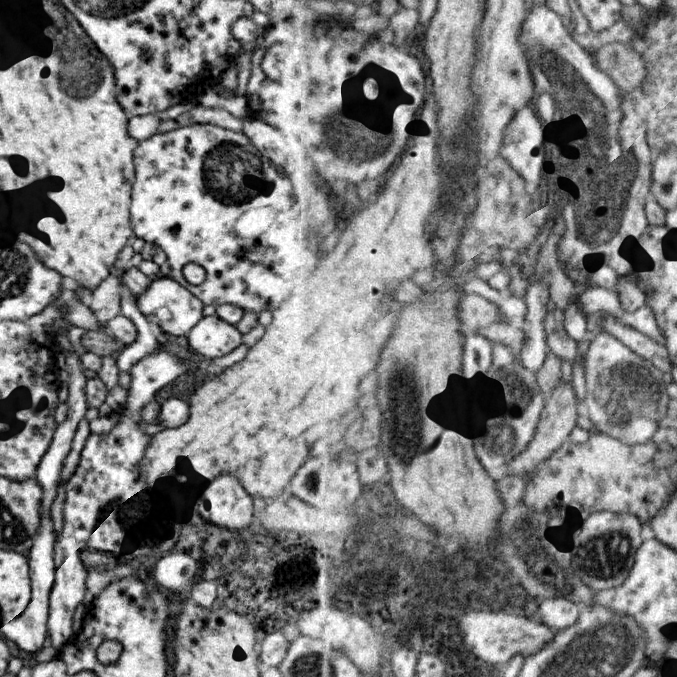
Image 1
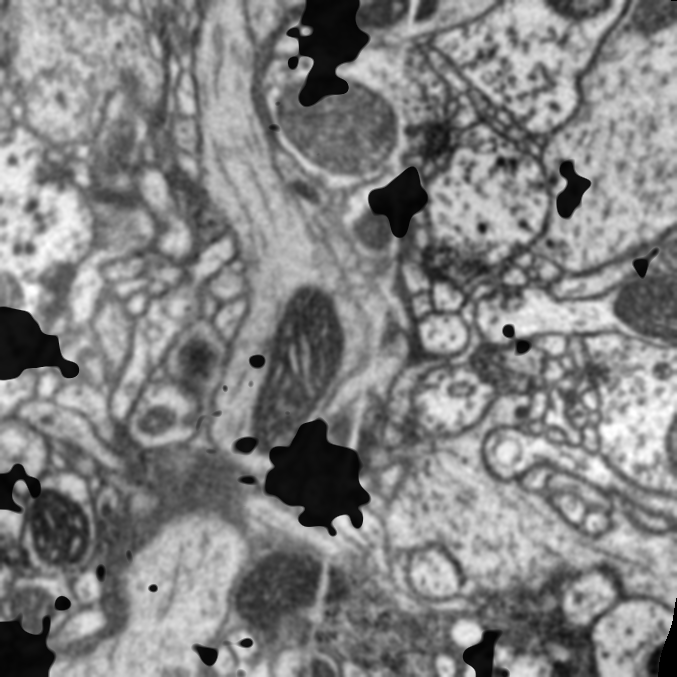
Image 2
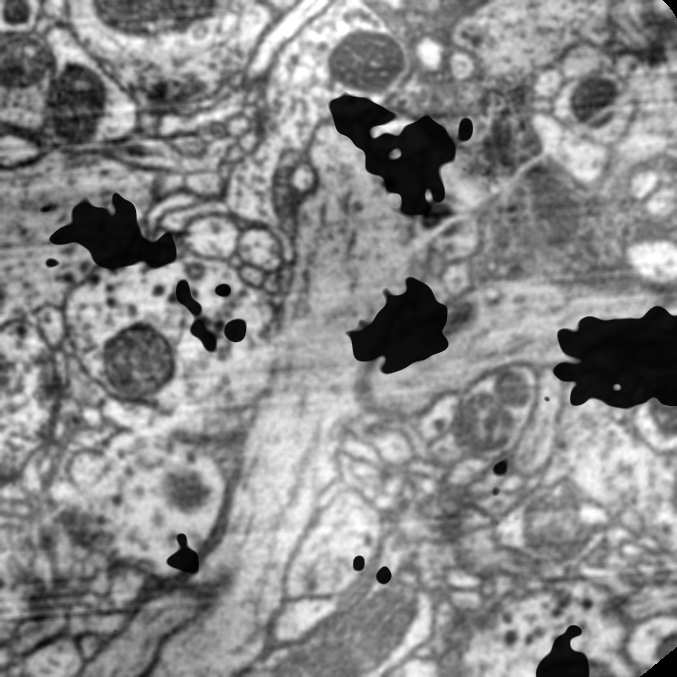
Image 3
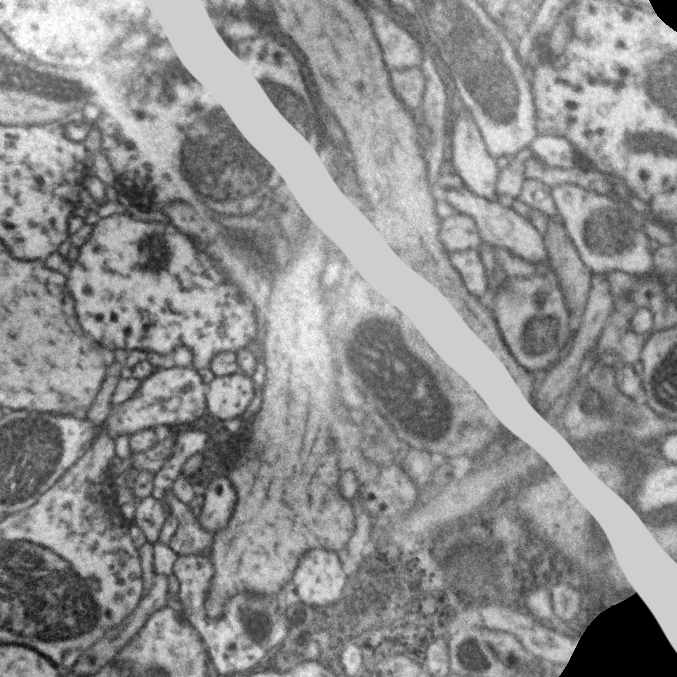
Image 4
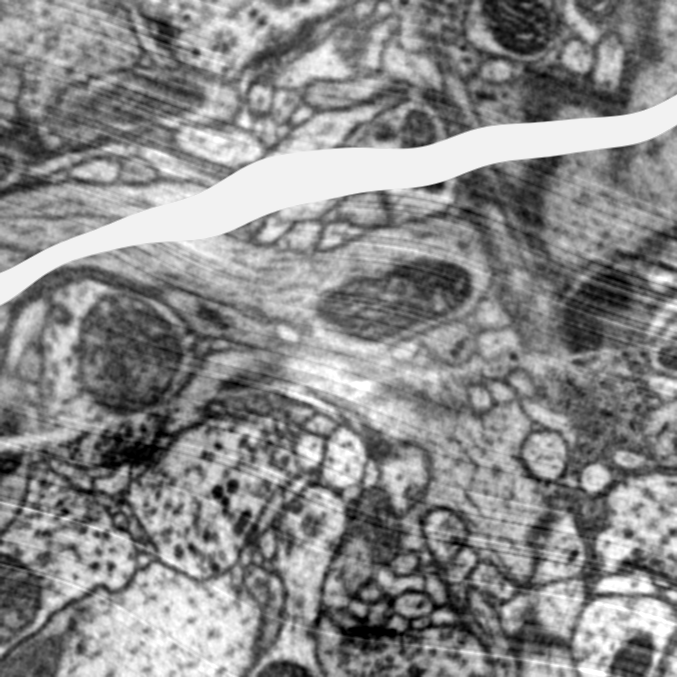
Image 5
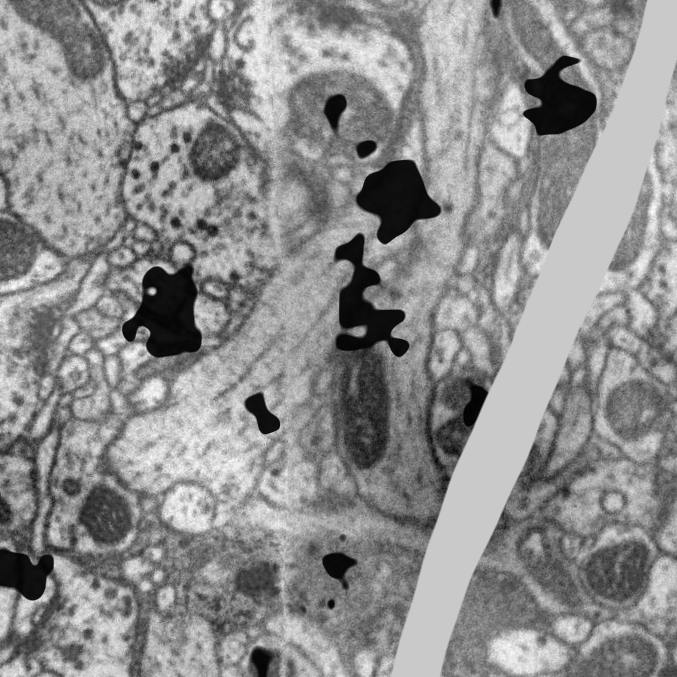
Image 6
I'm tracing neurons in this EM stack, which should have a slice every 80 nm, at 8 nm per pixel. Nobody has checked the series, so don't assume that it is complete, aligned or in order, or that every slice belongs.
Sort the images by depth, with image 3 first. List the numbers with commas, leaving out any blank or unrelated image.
3, 1, 6, 4, 5, 2

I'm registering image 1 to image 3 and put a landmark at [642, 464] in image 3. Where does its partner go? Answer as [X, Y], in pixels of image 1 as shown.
[632, 500]

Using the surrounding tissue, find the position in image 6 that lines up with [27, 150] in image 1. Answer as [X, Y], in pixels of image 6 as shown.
[30, 138]

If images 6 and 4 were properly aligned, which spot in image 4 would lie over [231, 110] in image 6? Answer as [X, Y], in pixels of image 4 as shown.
[145, 210]

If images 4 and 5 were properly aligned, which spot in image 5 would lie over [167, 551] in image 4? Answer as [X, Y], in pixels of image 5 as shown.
[453, 594]

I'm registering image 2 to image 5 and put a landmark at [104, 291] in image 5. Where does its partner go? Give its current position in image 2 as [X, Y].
[275, 102]

